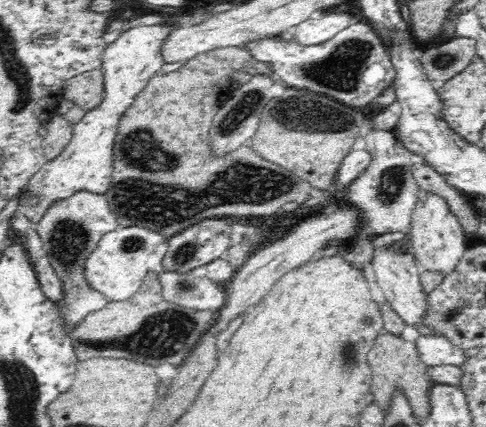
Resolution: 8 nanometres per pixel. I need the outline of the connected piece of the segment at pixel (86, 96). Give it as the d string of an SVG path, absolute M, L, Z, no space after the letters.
M101 68L84 72L65 81L62 96L74 101L86 112L96 108L104 100L104 79Z

